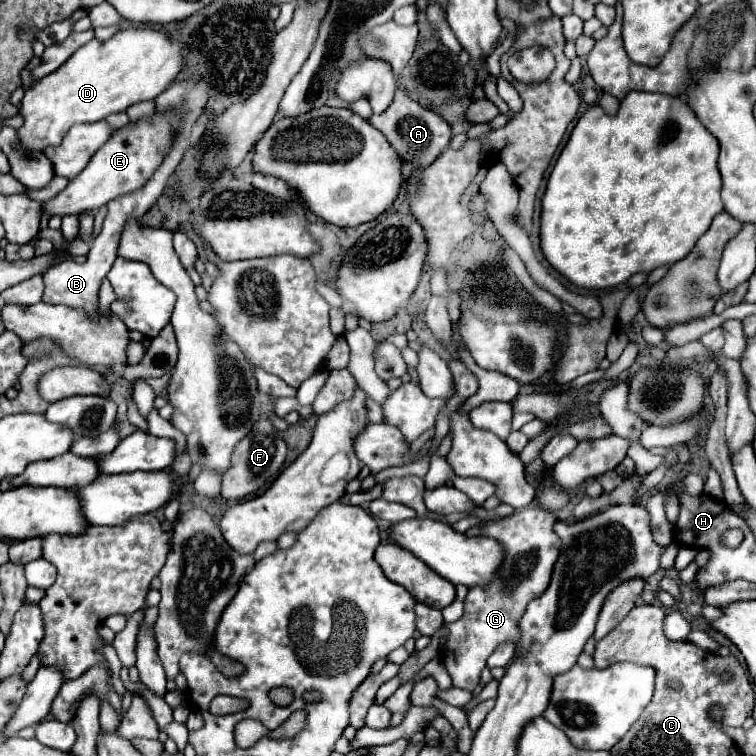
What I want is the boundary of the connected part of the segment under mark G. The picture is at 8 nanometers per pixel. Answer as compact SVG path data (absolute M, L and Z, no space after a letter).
M522 508L520 512L514 512L512 516L498 522L488 522L482 528L482 534L502 542L506 548L506 558L490 588L470 588L464 600L464 616L454 624L446 624L450 636L446 650L442 652L442 662L456 688L474 690L479 684L488 656L500 644L516 644L520 640L518 620L522 618L522 612L526 612L528 602L548 588L554 564L558 560L560 540L552 530L554 522L556 516L552 512L546 512L542 508Z

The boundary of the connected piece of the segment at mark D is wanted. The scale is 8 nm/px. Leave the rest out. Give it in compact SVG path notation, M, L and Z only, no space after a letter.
M126 28L116 32L106 42L94 38L86 46L78 48L58 70L36 80L34 86L26 88L26 94L20 102L20 114L24 118L24 124L16 130L16 144L28 152L44 152L48 146L58 146L74 124L98 122L110 114L126 112L126 108L136 102L154 100L172 84L182 66L182 44L158 30Z

